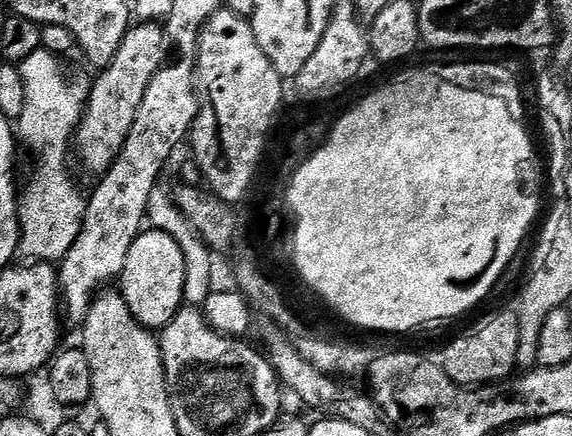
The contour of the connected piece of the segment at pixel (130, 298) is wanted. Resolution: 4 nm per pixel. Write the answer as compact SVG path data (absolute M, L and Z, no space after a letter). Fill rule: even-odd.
M144 228L139 237L133 239L129 255L125 255L125 267L121 278L121 292L125 303L140 325L152 331L159 331L175 318L184 304L184 279L185 263L178 243L170 234L159 229Z

